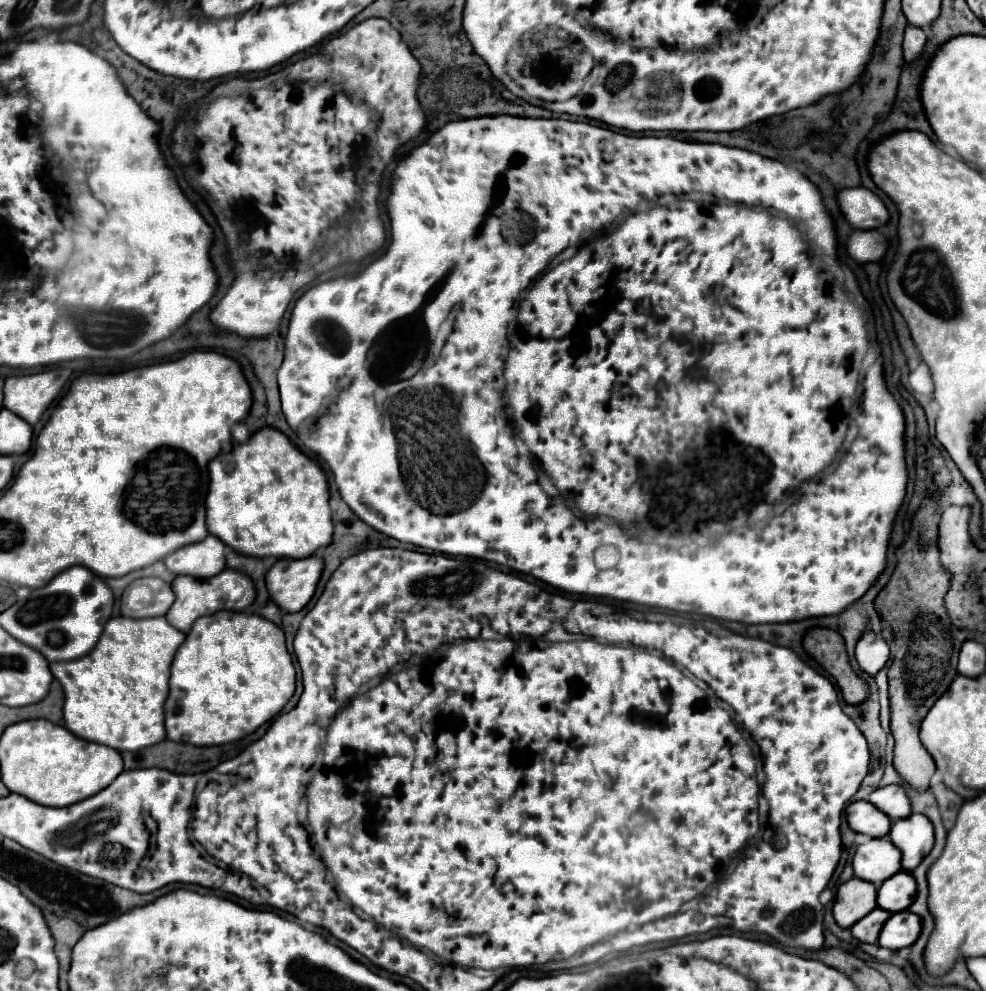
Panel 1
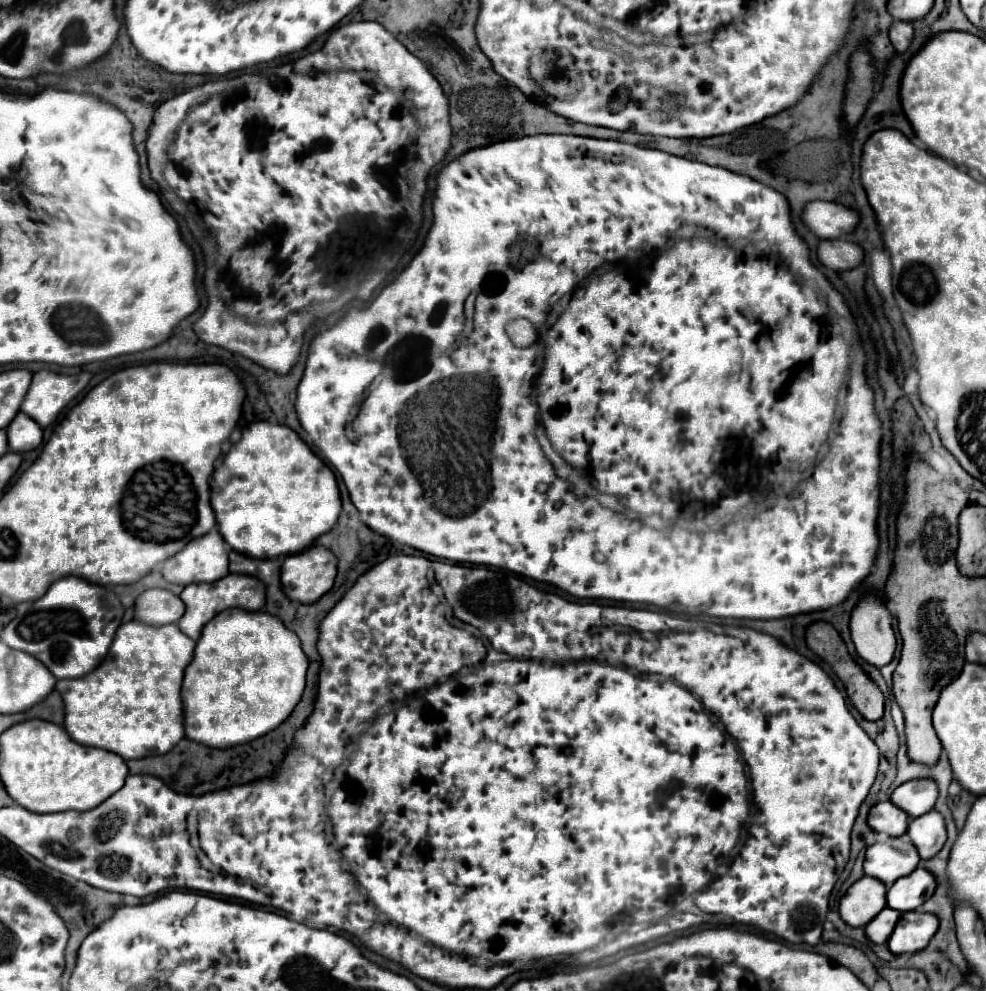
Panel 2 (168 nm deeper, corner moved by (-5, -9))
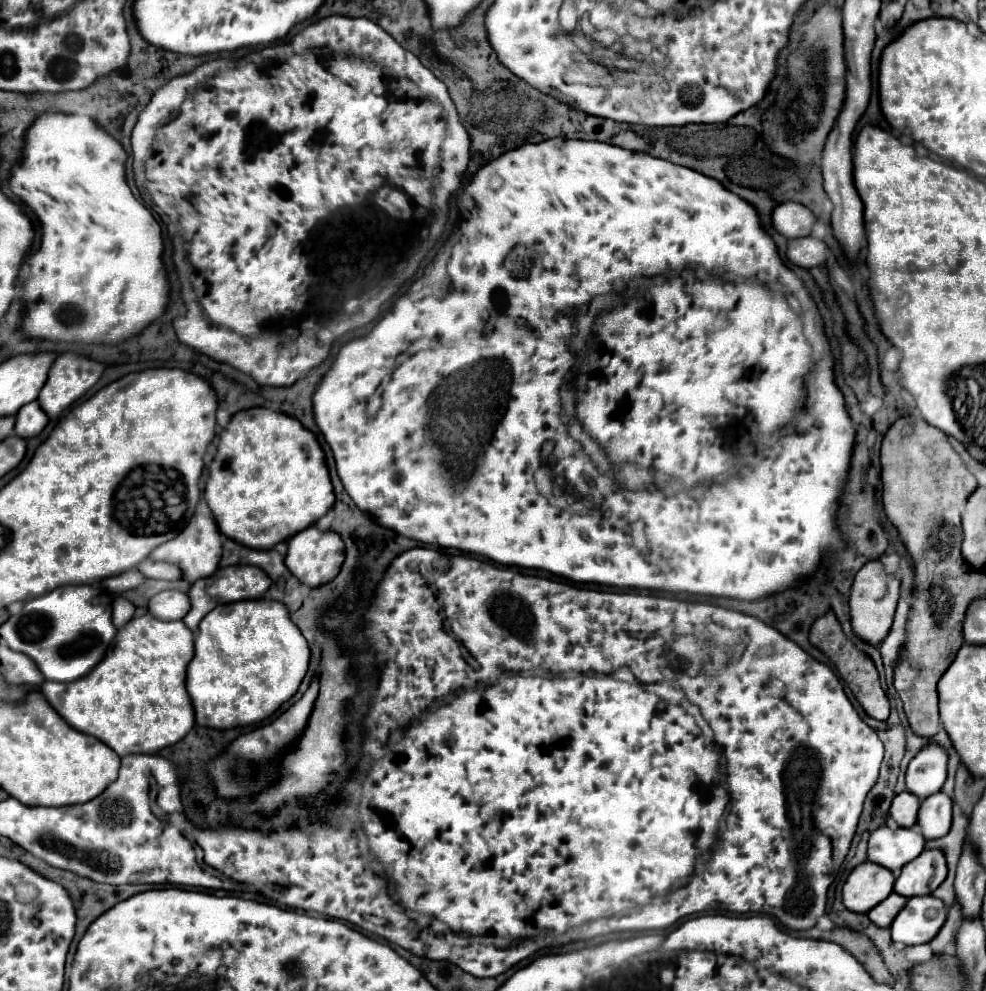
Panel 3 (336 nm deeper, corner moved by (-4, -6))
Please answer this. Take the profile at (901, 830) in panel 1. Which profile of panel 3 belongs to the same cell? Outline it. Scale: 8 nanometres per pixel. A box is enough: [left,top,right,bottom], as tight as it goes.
[917,794,951,840]

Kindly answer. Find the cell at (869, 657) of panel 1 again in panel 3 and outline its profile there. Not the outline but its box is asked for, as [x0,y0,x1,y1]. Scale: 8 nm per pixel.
[849,560,899,646]

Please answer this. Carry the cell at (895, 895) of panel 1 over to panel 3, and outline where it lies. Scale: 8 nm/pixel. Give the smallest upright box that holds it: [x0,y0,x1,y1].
[893,850,947,898]

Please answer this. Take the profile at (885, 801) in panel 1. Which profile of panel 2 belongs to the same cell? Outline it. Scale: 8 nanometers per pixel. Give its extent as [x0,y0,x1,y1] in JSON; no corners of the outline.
[890,779,938,819]

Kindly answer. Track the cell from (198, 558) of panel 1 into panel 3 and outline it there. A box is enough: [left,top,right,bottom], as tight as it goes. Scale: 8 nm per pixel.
[151,512,221,584]

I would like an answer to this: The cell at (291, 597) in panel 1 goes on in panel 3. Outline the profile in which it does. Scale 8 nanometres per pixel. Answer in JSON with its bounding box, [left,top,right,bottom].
[285,526,345,588]

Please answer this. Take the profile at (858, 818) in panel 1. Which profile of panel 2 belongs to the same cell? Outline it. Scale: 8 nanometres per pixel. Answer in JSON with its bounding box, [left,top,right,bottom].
[868,801,908,837]

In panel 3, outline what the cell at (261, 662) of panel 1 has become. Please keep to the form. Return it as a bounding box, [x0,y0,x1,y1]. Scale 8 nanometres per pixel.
[187,600,309,730]

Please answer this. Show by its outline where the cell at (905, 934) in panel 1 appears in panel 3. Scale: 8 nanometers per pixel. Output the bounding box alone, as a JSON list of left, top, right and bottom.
[891,896,947,946]

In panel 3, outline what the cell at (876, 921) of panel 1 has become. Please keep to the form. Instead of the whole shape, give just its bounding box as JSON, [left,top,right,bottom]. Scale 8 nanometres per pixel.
[867,894,905,928]

